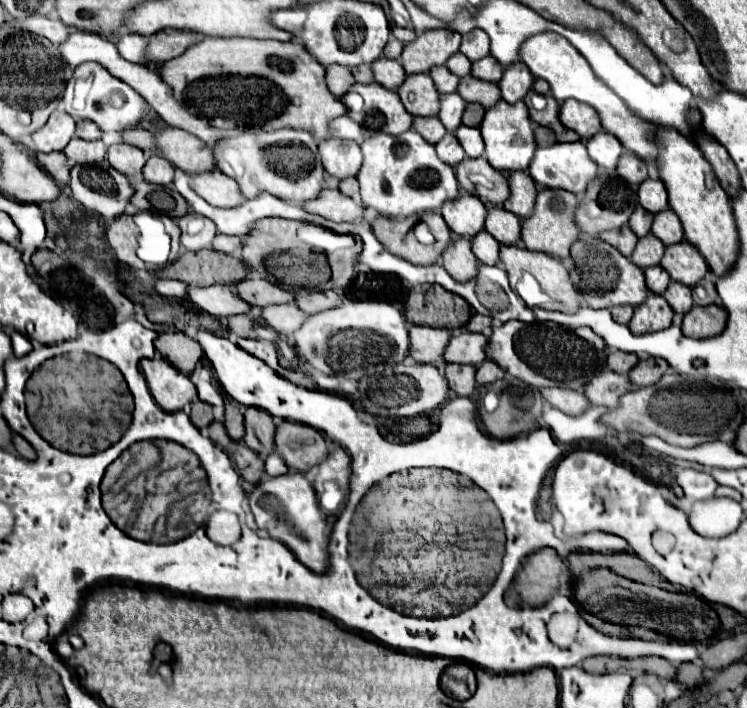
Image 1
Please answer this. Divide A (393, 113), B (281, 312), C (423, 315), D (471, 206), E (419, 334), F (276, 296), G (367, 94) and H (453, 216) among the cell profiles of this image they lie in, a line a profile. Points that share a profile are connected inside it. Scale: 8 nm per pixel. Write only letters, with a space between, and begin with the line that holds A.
A G
B
C
D H
E
F

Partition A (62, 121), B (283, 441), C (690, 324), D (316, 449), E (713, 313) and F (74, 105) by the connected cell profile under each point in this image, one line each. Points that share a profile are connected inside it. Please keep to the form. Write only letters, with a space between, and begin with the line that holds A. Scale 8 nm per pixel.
A
B D
C E
F

